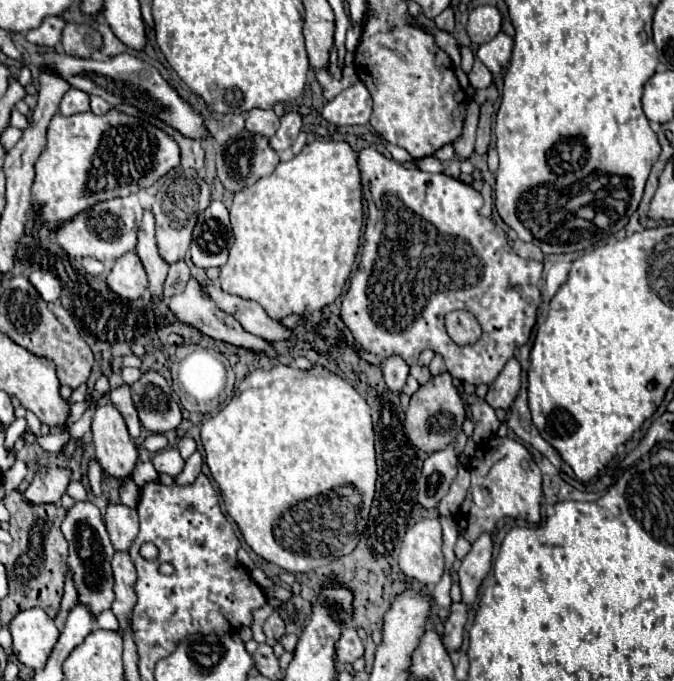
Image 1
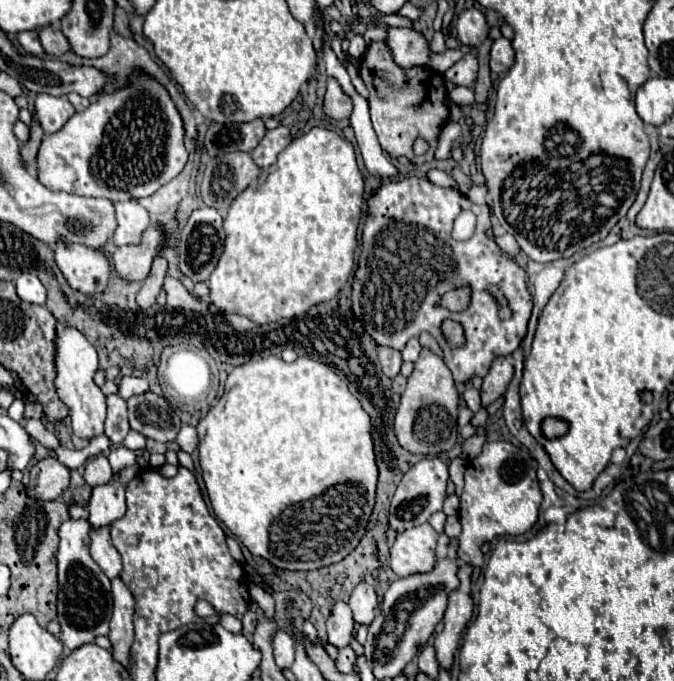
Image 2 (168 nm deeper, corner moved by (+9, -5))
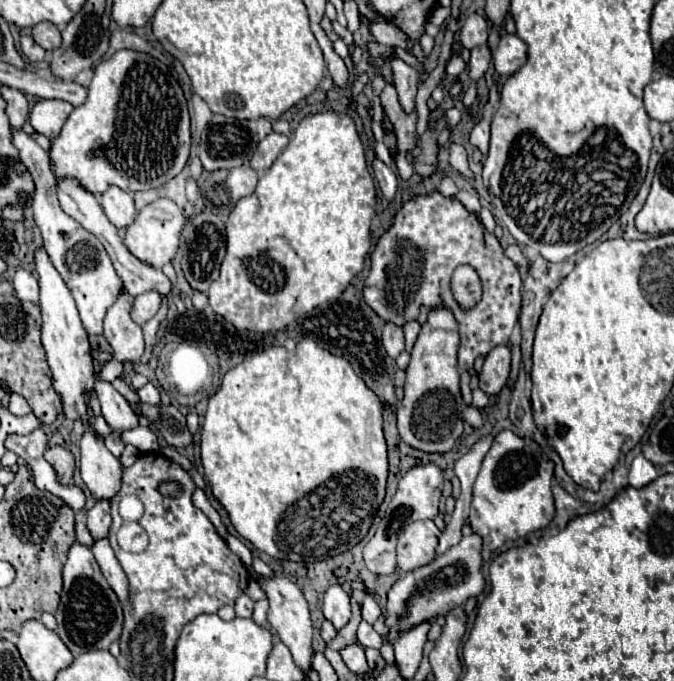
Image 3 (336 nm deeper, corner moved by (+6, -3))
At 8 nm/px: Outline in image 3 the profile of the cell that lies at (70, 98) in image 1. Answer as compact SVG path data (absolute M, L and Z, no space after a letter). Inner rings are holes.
M38 100L30 110L30 124L36 132L54 140L72 110L72 104L64 100Z

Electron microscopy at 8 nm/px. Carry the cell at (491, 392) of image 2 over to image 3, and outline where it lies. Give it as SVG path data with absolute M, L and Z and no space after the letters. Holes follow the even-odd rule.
M496 346L484 360L484 368L480 374L480 388L494 396L502 390L510 374L510 348L508 346Z

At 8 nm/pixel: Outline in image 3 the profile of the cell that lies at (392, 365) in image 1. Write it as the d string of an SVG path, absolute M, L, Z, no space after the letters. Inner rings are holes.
M386 324L382 330L382 346L390 354L390 358L398 358L404 352L404 330L394 324Z

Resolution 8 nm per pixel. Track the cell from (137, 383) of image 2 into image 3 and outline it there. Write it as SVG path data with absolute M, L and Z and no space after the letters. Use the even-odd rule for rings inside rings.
M146 384L146 386L142 386L136 392L138 392L138 396L140 396L142 402L148 402L148 404L158 404L160 402L160 392L156 390L154 384Z

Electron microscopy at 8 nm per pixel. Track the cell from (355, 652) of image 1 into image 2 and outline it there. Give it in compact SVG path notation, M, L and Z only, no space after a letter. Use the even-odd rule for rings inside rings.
M335 600L335 604L331 606L331 614L327 618L327 634L329 634L329 642L337 648L349 644L353 636L353 614L347 602Z

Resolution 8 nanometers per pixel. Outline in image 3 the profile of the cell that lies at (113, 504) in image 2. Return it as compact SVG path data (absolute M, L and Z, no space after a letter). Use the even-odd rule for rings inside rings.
M92 430L84 434L80 450L80 472L92 498L114 498L114 494L118 494L118 486L122 486L122 462L110 454L100 440L96 440Z

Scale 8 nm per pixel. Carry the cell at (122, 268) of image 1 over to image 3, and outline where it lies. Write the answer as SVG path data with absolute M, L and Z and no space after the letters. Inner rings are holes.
M158 198L152 204L148 204L144 210L140 210L134 224L126 228L124 244L140 262L146 262L148 266L154 266L154 268L162 268L166 262L174 258L178 250L182 226L184 226L182 210L172 200Z

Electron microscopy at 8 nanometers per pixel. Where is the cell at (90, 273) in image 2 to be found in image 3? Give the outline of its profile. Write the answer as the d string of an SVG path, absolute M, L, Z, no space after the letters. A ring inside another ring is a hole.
M12 130L12 134L14 134L14 146L20 152L22 164L30 170L30 174L34 178L36 190L34 190L34 198L32 198L32 212L34 212L34 220L42 232L44 248L50 256L54 268L58 270L58 274L62 276L66 286L70 288L86 332L98 336L98 334L102 334L102 320L106 316L106 310L116 302L116 298L122 290L122 280L116 274L100 240L94 234L86 232L74 218L64 214L64 210L58 206L58 196L54 192L56 178L50 168L48 152L42 150L22 130Z

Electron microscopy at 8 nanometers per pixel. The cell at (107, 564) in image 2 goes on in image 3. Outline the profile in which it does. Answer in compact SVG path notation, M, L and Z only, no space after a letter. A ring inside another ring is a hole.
M98 500L94 508L86 512L86 526L92 534L94 540L106 538L108 530L112 526L112 516L110 516L110 502L108 500Z

